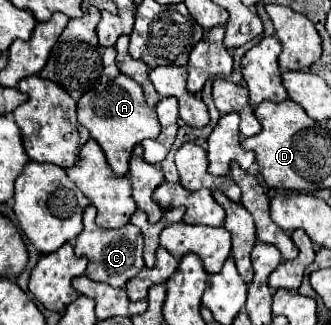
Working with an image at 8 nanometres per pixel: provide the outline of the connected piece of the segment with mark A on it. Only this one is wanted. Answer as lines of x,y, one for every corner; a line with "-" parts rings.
123,73
117,75
103,93
87,91
77,101
77,119
83,127
89,129
91,137
99,143
115,175
127,175
129,157
137,143
159,135
159,119
157,119
155,109
151,109
145,103
141,85

